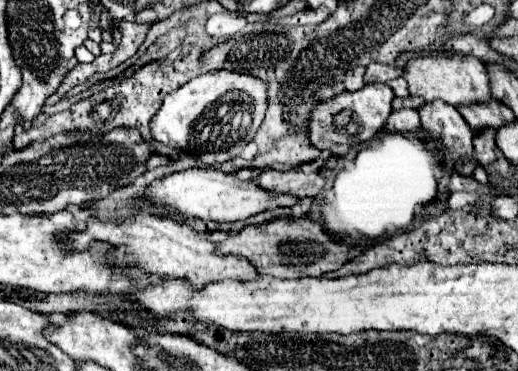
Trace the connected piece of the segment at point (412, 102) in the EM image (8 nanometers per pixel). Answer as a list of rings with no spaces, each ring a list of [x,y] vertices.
[[[408,96],[408,98],[396,98],[392,108],[400,110],[400,108],[420,108],[424,104],[424,100],[418,100],[418,96]]]

